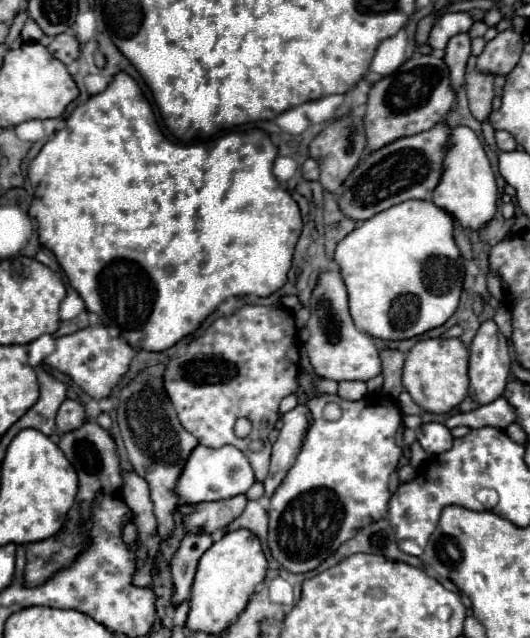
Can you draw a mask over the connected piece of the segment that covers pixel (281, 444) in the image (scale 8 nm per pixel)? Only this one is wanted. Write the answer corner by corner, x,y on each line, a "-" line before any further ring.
306,404
297,405
295,409
287,411
281,415
283,427
277,437
277,441
271,447
271,465
269,465
269,475
263,481
265,487
265,497
271,497
273,491
281,485
285,479
289,467
293,467
297,451
301,449
305,431
311,421
311,413

